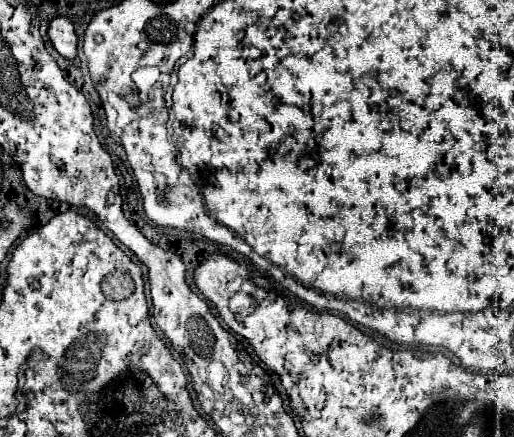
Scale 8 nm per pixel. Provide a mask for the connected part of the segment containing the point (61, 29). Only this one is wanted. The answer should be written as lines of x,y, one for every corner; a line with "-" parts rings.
55,17
51,23
51,41
53,47
67,59
77,57
77,35
73,31
73,23
67,17

